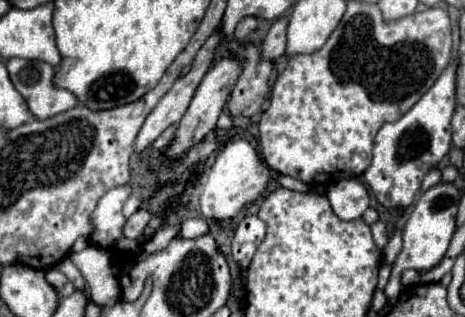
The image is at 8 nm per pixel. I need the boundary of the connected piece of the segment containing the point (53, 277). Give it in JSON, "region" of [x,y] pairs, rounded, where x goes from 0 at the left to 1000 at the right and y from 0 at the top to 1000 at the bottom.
{"region":[[[108,845],[108,852],[99,858],[99,883],[103,883],[120,915],[133,915],[133,902],[146,890],[146,877],[142,877],[129,852],[120,852],[120,845]]]}

